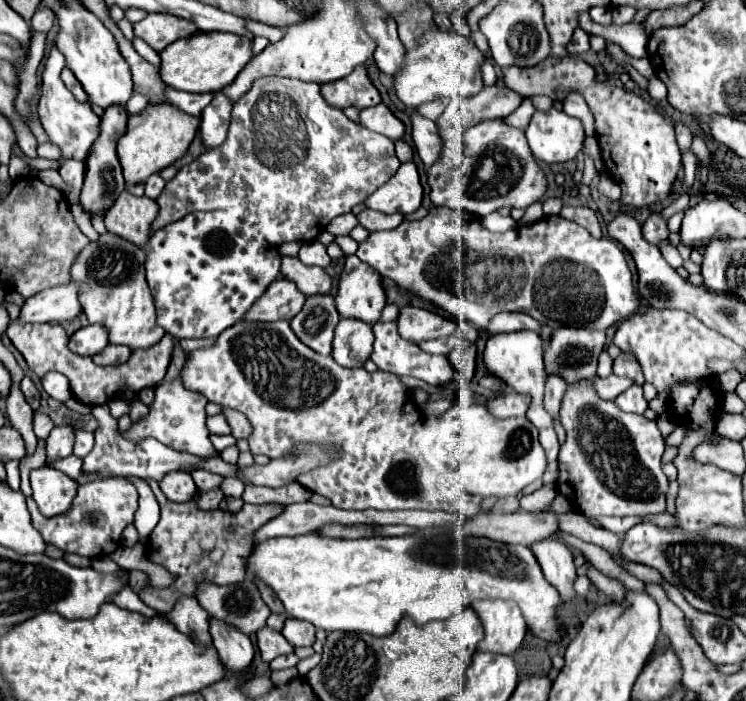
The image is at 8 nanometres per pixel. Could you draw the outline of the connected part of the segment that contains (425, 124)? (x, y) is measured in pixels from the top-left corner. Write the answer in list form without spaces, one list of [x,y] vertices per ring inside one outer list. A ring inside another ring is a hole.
[[[417,112],[411,116],[413,120],[413,142],[417,146],[417,152],[425,164],[425,168],[431,168],[443,150],[443,140],[439,136],[439,128],[435,122],[419,116]]]

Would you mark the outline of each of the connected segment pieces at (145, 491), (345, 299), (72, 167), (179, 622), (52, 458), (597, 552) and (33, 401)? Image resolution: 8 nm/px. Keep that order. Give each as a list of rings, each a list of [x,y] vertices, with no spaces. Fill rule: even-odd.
[[[131,480],[133,484],[137,484],[139,490],[139,510],[135,514],[135,528],[139,532],[139,540],[149,538],[149,534],[153,532],[153,528],[159,522],[159,504],[151,492],[151,488],[143,482],[143,480]]]
[[[345,256],[345,270],[339,280],[335,304],[341,318],[355,318],[373,326],[379,322],[385,306],[381,276],[357,256]]]
[[[63,160],[61,162],[59,174],[71,186],[71,192],[67,194],[69,204],[79,202],[79,192],[81,192],[81,186],[83,186],[83,172],[85,172],[85,166],[79,160]]]
[[[197,598],[195,600],[179,600],[179,604],[175,604],[171,616],[167,616],[169,622],[175,624],[175,628],[183,634],[187,634],[195,644],[201,646],[213,646],[211,634],[209,634],[209,616],[207,612],[203,612],[203,608],[199,608]]]
[[[71,424],[55,426],[47,438],[47,464],[53,464],[61,458],[71,456],[73,438],[75,438],[75,432],[73,432]]]
[[[561,530],[557,532],[557,536],[559,536],[571,550],[581,552],[581,554],[583,554],[583,556],[585,556],[597,570],[601,570],[603,574],[621,580],[629,590],[639,588],[639,592],[647,592],[647,590],[645,590],[645,584],[643,584],[641,580],[637,580],[635,576],[627,574],[625,570],[621,570],[621,568],[613,562],[613,558],[609,556],[609,552],[607,552],[605,548],[601,548],[601,546],[597,546],[597,544],[583,542],[583,540],[579,540],[579,538],[575,538],[575,536],[567,534],[567,532],[561,532]]]
[[[25,376],[21,380],[21,392],[25,394],[25,400],[29,402],[29,406],[33,410],[39,410],[39,390],[37,390],[37,386],[33,384],[33,380],[29,376]]]

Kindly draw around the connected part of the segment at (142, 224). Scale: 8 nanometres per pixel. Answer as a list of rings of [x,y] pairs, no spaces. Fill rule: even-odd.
[[[125,190],[105,212],[105,228],[143,248],[149,240],[149,226],[155,220],[157,210],[155,200],[147,196],[139,198]]]

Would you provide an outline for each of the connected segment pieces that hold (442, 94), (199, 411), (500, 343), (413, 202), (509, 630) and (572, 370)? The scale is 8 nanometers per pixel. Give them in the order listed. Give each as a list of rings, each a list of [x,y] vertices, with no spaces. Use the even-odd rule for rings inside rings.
[[[435,28],[435,32],[427,32],[427,36],[419,38],[419,46],[415,50],[407,52],[407,62],[401,70],[401,76],[395,76],[397,98],[413,110],[439,98],[471,98],[483,90],[483,62],[485,56],[473,44],[473,40],[457,32]]]
[[[179,378],[173,382],[163,382],[155,388],[155,402],[151,404],[149,416],[145,420],[133,424],[129,432],[123,432],[123,436],[133,438],[133,440],[153,436],[161,444],[165,444],[177,452],[189,452],[199,458],[215,456],[217,450],[213,448],[213,444],[209,440],[209,430],[205,428],[205,418],[207,418],[205,404],[207,404],[207,398],[183,388],[183,382]]]
[[[511,332],[511,334],[495,334],[489,336],[485,352],[483,352],[485,366],[491,374],[501,378],[509,388],[513,388],[519,394],[531,396],[531,406],[527,410],[527,418],[539,432],[539,442],[545,448],[547,460],[557,460],[559,454],[559,442],[557,434],[553,430],[553,418],[543,406],[545,396],[545,380],[547,374],[543,372],[543,340],[537,332]]]
[[[405,162],[387,184],[377,188],[365,200],[365,206],[371,210],[381,210],[385,214],[411,214],[421,206],[421,198],[423,188],[419,182],[417,168],[413,162]]]
[[[509,600],[473,602],[471,606],[485,628],[485,638],[479,642],[479,650],[513,654],[527,632],[519,606]]]
[[[559,328],[553,332],[551,340],[545,346],[545,372],[561,376],[567,384],[595,378],[597,358],[605,346],[605,332],[591,332],[587,328]]]

